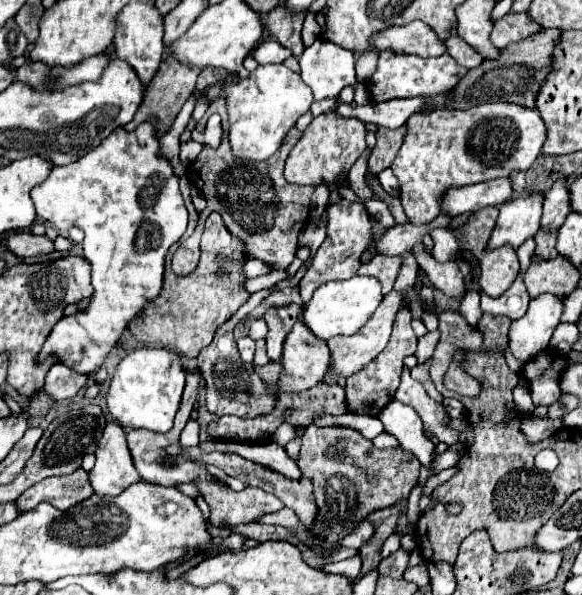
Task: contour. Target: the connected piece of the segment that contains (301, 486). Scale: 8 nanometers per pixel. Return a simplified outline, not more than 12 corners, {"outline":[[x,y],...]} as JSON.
{"outline":[[184,451],[244,485],[276,495],[312,525],[317,508],[308,479],[288,479],[234,453]]}

